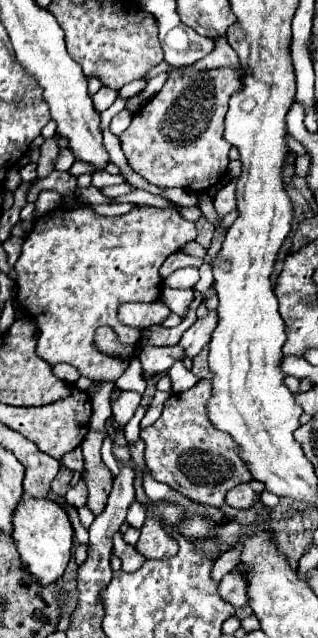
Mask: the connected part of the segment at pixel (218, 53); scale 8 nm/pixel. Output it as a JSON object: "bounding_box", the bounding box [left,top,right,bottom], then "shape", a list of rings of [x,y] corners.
{"bounding_box":[179,36,245,78],"shape":[[[225,36],[217,38],[217,46],[215,46],[215,50],[213,50],[209,56],[205,56],[203,60],[199,60],[199,62],[195,62],[195,64],[191,66],[180,67],[179,71],[204,71],[209,70],[209,68],[221,68],[221,66],[237,68],[239,76],[241,76],[241,78],[245,76],[245,70],[243,70],[243,66],[241,66],[241,62],[239,62],[239,58],[237,58],[237,52],[229,46],[229,42],[225,40]]]}

